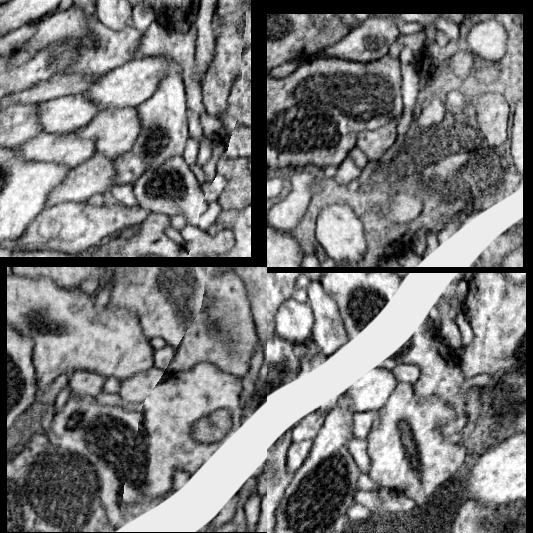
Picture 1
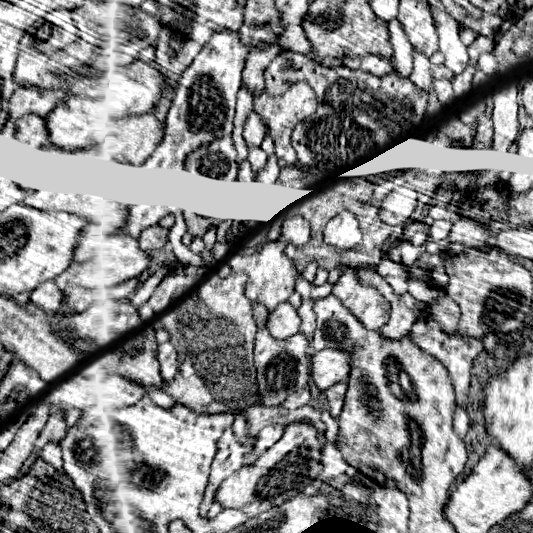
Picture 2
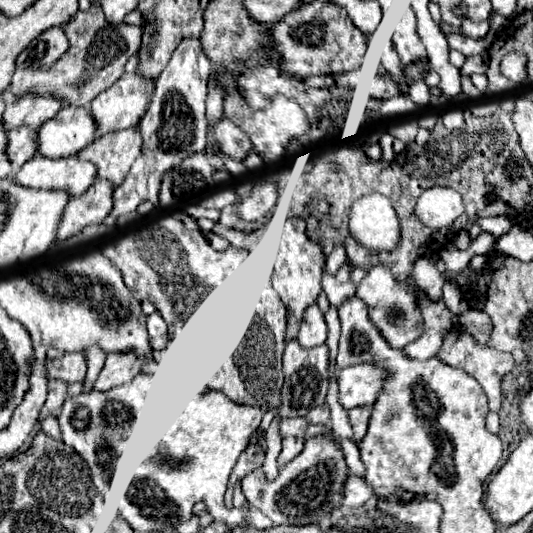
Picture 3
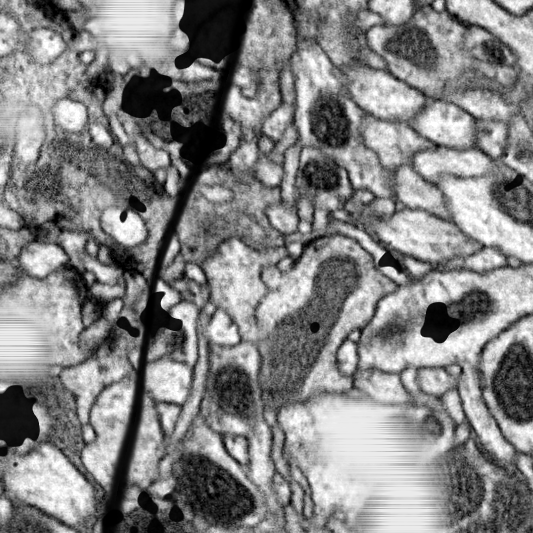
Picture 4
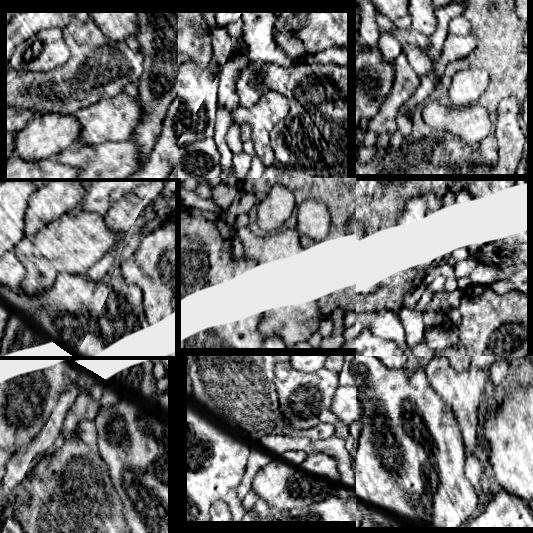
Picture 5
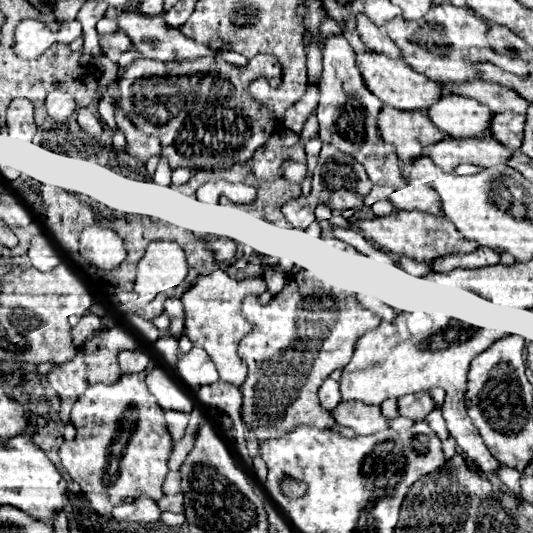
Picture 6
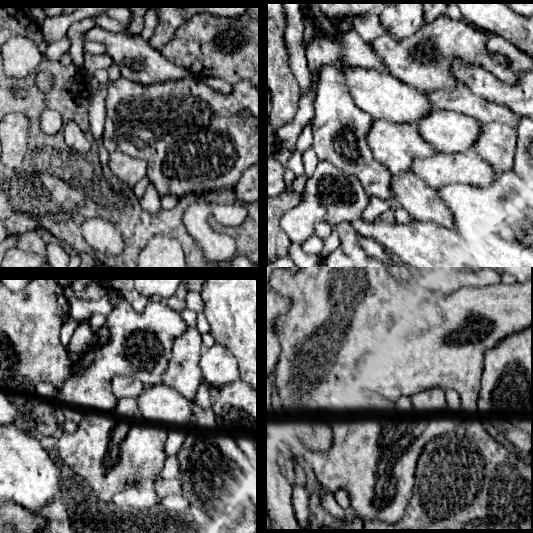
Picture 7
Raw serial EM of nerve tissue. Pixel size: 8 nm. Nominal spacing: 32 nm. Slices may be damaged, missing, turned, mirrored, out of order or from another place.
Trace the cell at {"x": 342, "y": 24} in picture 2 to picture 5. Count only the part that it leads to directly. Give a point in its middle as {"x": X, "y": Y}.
{"x": 308, "y": 23}

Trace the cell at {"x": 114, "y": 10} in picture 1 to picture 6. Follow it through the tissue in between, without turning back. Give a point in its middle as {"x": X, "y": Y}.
{"x": 413, "y": 0}

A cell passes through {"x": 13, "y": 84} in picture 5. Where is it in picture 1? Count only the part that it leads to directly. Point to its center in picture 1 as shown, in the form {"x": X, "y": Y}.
{"x": 101, "y": 49}

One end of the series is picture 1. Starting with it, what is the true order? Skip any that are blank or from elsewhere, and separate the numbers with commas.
1, 7, 6, 4, 3, 2, 5

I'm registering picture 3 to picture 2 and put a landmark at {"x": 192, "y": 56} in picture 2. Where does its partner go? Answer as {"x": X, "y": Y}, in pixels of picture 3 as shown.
{"x": 162, "y": 62}

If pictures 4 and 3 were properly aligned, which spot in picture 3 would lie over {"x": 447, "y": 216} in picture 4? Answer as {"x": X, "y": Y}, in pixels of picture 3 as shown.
{"x": 64, "y": 232}

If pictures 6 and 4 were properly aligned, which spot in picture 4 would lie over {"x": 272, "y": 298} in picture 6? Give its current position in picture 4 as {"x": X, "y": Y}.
{"x": 291, "y": 261}

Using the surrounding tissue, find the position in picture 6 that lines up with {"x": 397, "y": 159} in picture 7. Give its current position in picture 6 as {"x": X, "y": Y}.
{"x": 403, "y": 143}

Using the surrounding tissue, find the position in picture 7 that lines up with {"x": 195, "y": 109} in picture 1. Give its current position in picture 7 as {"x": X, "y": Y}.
{"x": 305, "y": 115}

